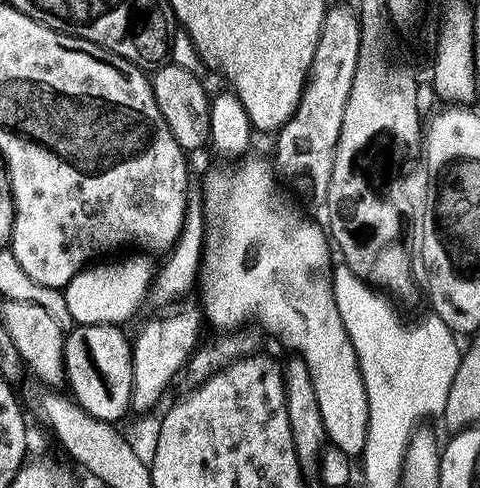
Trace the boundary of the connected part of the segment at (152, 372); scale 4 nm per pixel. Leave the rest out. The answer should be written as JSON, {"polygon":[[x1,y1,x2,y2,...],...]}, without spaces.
{"polygon":[[178,303,170,307,162,316,149,320,141,328,141,333,132,337,133,346,133,403,132,411,145,414,153,407,157,399,165,392,165,387,177,376,177,371,184,369,189,363,189,357,198,347,197,335,203,325,203,312,196,303]]}

